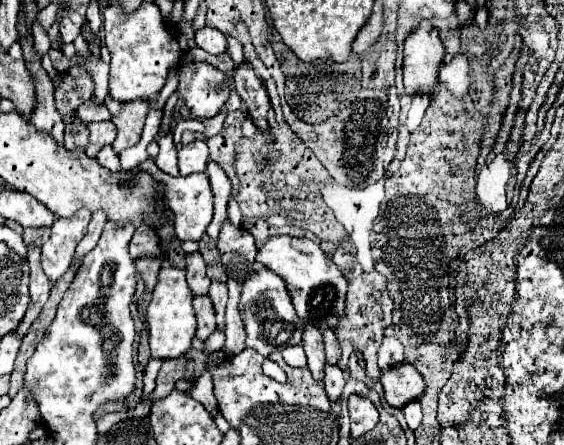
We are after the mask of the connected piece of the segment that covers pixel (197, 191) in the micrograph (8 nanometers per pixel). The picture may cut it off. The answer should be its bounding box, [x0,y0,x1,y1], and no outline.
[139,158,212,242]

